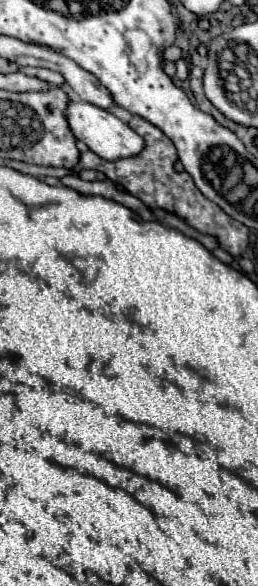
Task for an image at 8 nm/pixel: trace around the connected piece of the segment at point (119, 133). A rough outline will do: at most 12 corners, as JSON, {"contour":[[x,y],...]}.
{"contour":[[84,101],[66,117],[74,137],[106,161],[136,157],[144,139]]}

